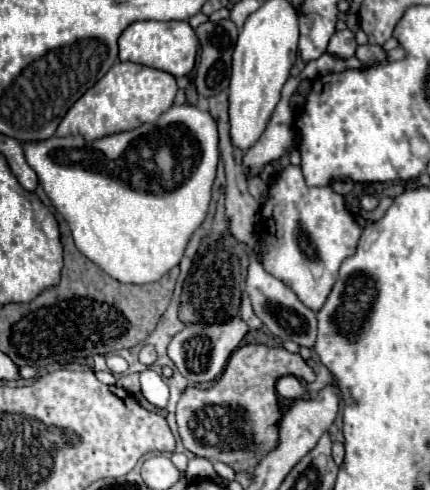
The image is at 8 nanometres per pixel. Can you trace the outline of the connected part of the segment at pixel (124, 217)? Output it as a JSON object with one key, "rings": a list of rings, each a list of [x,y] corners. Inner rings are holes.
{"rings":[[[171,105],[165,113],[161,113],[157,117],[155,123],[143,123],[131,131],[121,131],[121,133],[113,133],[95,141],[85,141],[81,135],[69,135],[69,137],[49,137],[43,141],[25,141],[21,143],[25,149],[25,157],[27,163],[35,169],[39,183],[43,185],[49,201],[53,203],[53,207],[57,209],[57,213],[69,223],[73,239],[77,249],[91,259],[95,265],[99,265],[107,275],[111,275],[113,279],[121,281],[121,283],[155,283],[159,281],[165,273],[169,273],[173,267],[177,267],[183,259],[185,247],[191,241],[191,235],[201,227],[201,223],[207,217],[207,209],[209,209],[209,201],[211,201],[211,189],[213,189],[213,181],[215,181],[215,173],[217,173],[217,161],[219,161],[219,135],[217,135],[217,123],[211,117],[209,111],[201,111],[195,105]]]}

